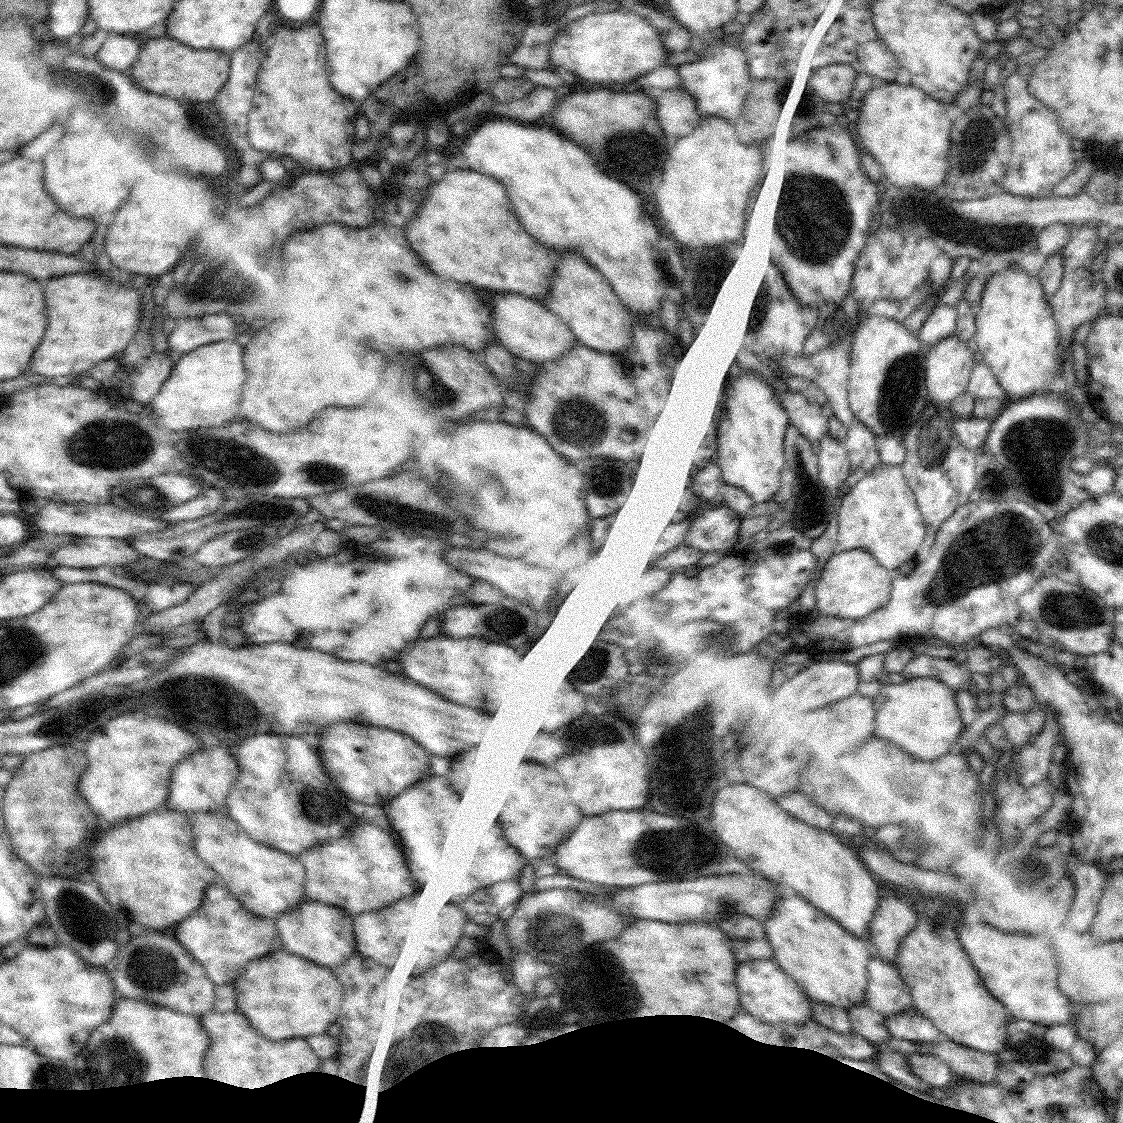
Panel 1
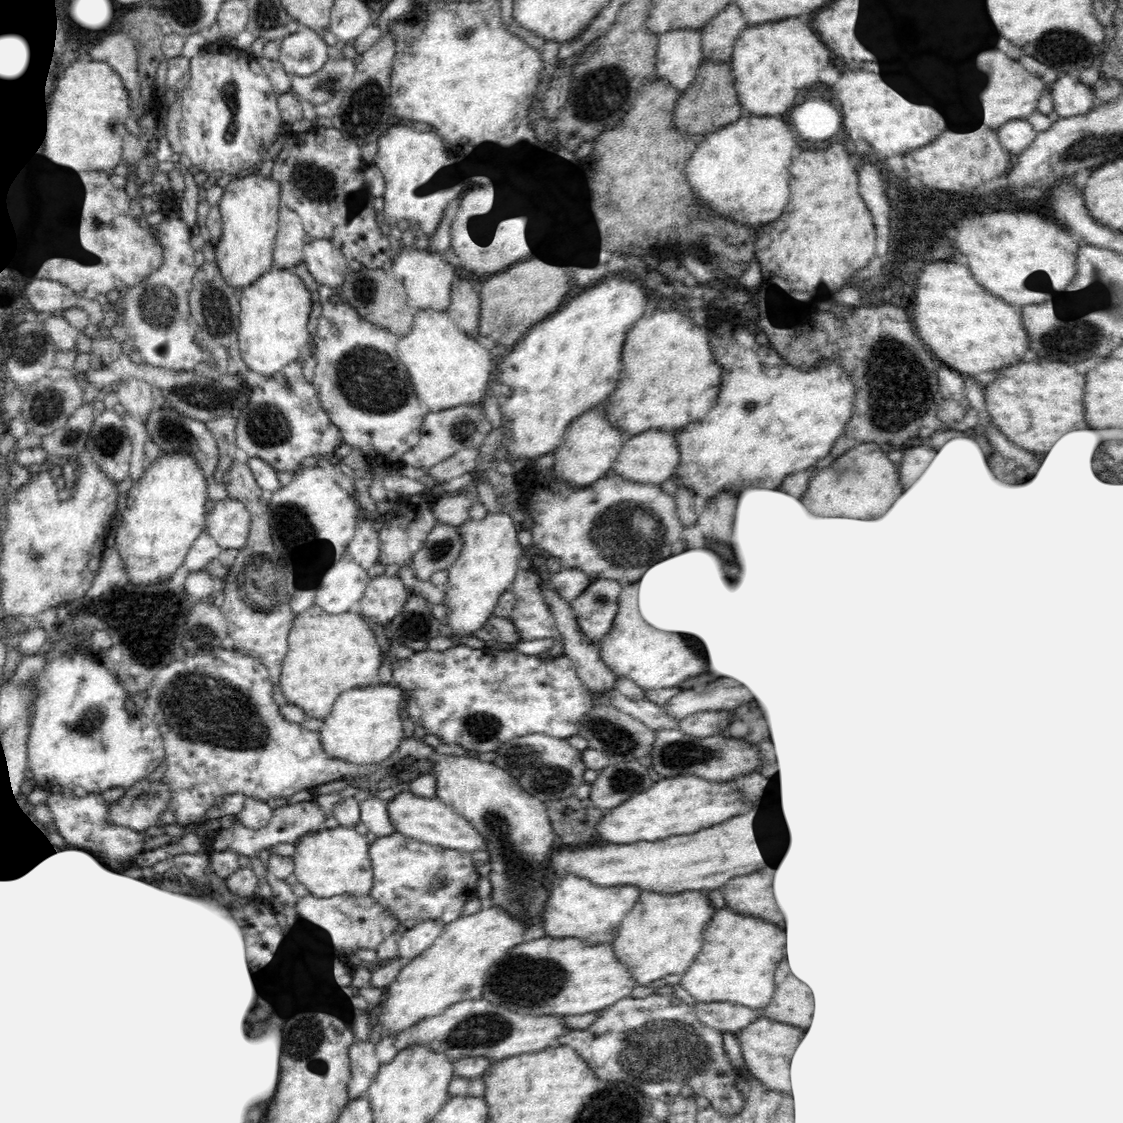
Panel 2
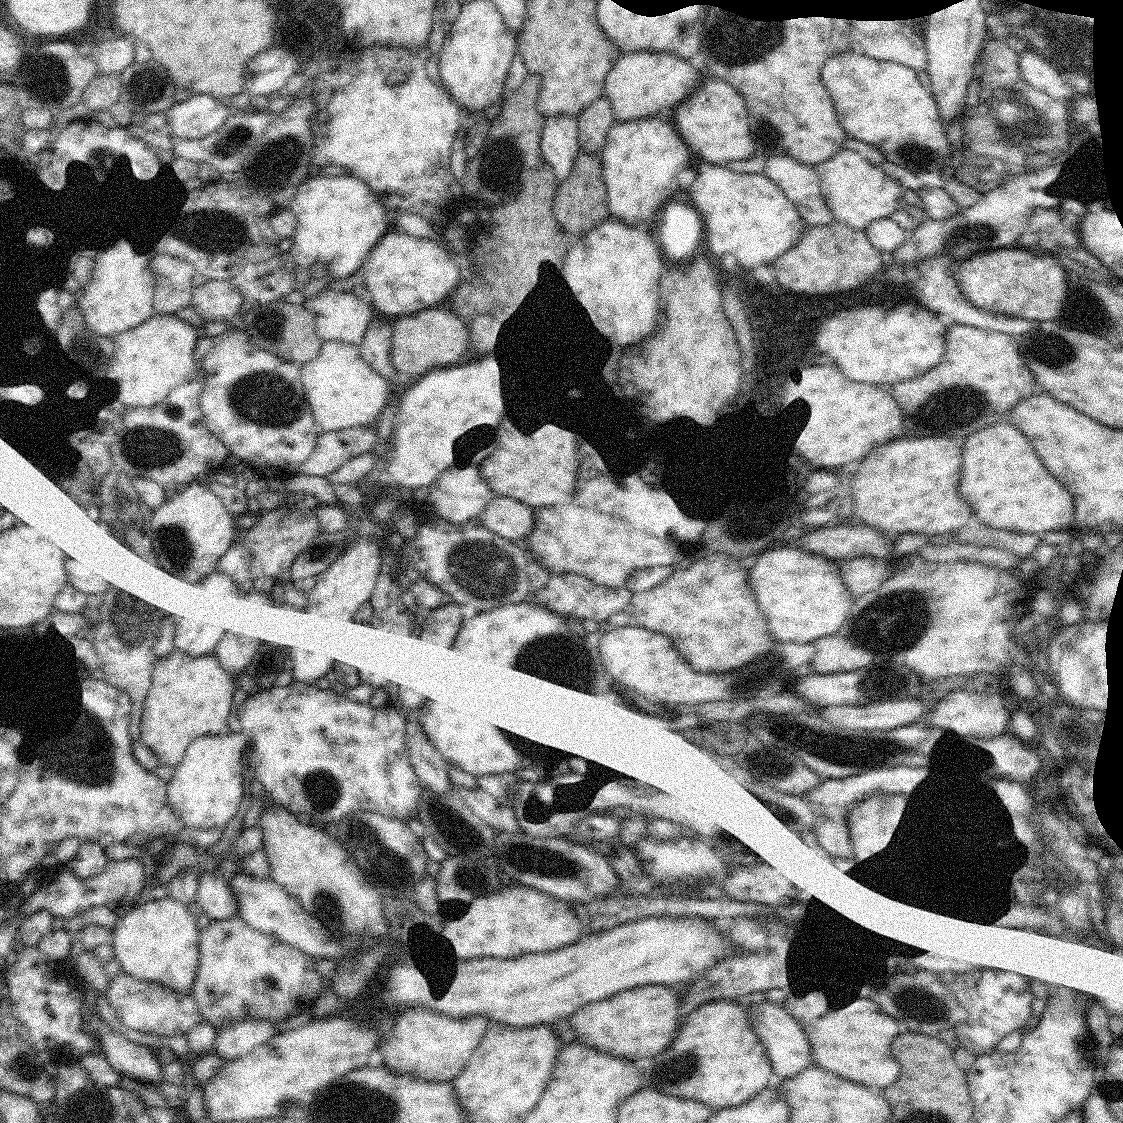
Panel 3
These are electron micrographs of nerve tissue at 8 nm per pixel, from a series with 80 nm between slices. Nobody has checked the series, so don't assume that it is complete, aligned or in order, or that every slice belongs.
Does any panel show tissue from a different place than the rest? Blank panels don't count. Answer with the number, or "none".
none

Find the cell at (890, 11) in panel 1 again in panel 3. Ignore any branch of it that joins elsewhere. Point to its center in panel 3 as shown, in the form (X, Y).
(118, 300)

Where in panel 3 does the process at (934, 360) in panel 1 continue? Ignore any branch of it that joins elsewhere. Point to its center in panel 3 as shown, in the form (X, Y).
(86, 575)

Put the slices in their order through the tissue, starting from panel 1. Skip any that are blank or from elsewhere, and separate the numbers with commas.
1, 2, 3

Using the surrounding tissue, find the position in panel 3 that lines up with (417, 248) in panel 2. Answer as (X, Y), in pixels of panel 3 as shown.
(330, 279)

